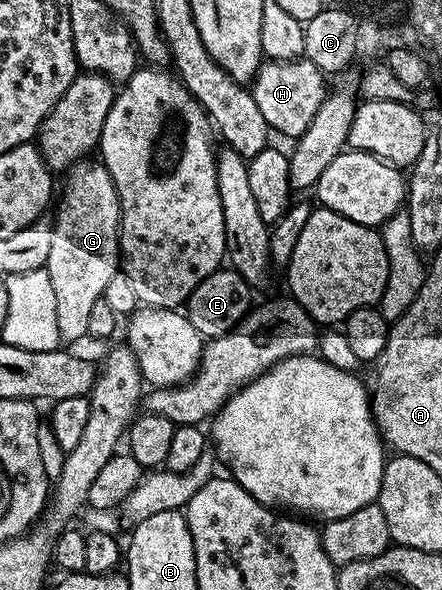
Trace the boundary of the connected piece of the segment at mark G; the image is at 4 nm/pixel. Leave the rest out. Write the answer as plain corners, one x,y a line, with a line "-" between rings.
84,160
66,171
63,199
53,217
49,260
45,269
53,280
57,303
57,332
64,343
79,342
93,326
93,304
103,296
105,284
121,270
119,252
119,197
102,161

